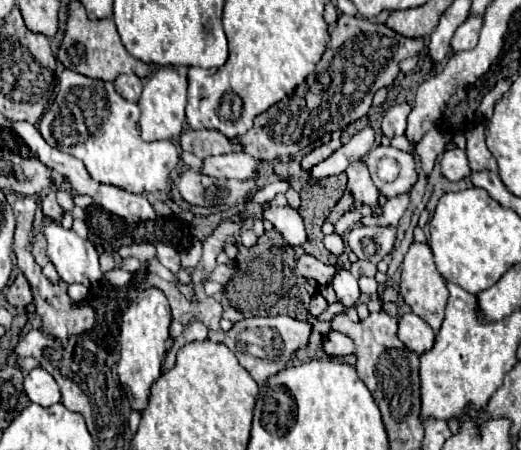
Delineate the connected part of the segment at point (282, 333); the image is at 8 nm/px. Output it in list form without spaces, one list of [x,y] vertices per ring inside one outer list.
[[[246,317],[226,333],[224,345],[236,355],[238,363],[252,375],[252,379],[262,385],[270,375],[282,371],[290,361],[292,353],[308,343],[312,325],[292,319],[292,317]]]

